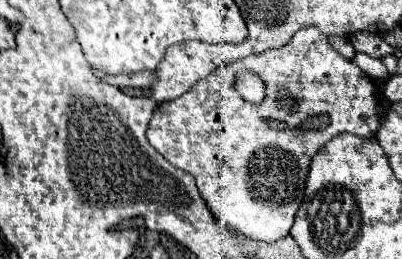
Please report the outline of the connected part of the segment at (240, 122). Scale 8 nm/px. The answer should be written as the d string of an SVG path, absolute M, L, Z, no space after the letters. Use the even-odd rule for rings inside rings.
M309 26L309 28L301 28L299 32L295 32L293 38L291 38L285 46L275 48L275 50L267 50L267 52L261 52L261 54L253 54L253 56L247 56L247 58L243 58L243 60L235 60L235 62L231 62L231 64L223 64L223 66L215 68L207 78L195 82L195 84L191 86L191 90L185 92L183 96L171 100L171 102L159 104L159 106L155 108L155 112L153 112L151 122L149 122L147 138L149 138L149 144L151 144L169 164L173 164L175 168L181 168L181 170L189 172L189 174L197 180L197 188L199 188L203 200L205 200L207 206L211 208L213 216L215 216L225 228L229 228L231 232L235 232L235 234L239 234L239 236L251 238L251 240L275 242L275 240L279 240L279 238L283 238L283 236L289 234L289 228L291 228L291 224L293 224L295 212L297 212L297 208L299 208L299 204L301 204L301 200L303 200L303 190L305 190L305 180L307 180L307 172L309 172L311 158L313 158L333 136L337 136L337 134L341 134L341 132L353 132L353 134L359 134L359 136L363 136L363 138L375 138L377 132L379 132L379 126L381 126L383 120L385 120L385 108L383 108L383 104L381 104L381 98L383 98L383 94L377 90L377 86L371 82L371 78L369 78L357 64L353 64L353 60L343 58L343 56L329 44L329 38L327 38L323 32L319 32L317 28ZM239 70L253 70L253 72L257 72L257 74L263 78L263 82L267 84L267 96L265 96L265 100L263 100L261 104L251 104L251 102L243 100L243 98L237 94L237 90L235 90L235 74L237 74ZM271 88L285 88L285 92L295 100L295 108L293 108L291 112L287 112L285 106L279 102L277 92L273 94Z

